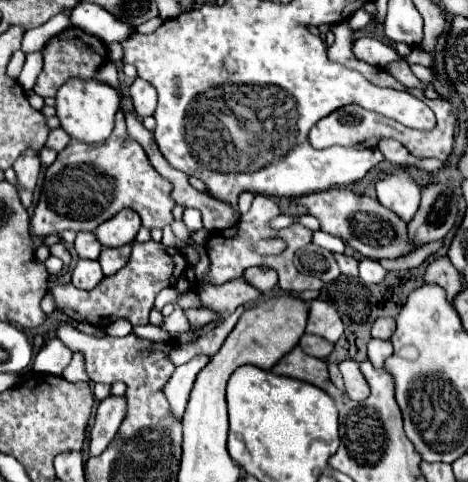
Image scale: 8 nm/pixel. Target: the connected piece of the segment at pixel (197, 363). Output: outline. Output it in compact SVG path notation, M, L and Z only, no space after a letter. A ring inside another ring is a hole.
M197 355L189 363L179 365L175 369L173 377L169 379L169 385L165 387L165 395L171 403L171 409L173 409L175 417L183 417L187 401L189 401L189 393L191 393L193 383L195 383L195 377L207 363L209 363L207 355Z

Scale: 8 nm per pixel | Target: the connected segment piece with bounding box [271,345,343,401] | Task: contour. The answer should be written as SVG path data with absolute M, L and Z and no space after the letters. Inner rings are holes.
M299 345L291 353L287 353L271 371L277 375L287 375L287 377L307 381L307 383L323 389L325 393L329 393L335 401L343 399L343 391L337 389L329 379L327 361L309 357L307 353L303 353L303 349Z

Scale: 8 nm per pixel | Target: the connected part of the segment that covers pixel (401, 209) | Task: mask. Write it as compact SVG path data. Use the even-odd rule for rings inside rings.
M399 167L397 171L385 175L385 179L377 181L375 189L377 189L377 199L381 205L395 211L403 221L413 219L419 205L421 187L407 173L405 167Z

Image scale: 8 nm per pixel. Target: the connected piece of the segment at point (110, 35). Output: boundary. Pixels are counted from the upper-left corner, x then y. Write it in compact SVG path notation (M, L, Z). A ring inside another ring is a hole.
M79 3L71 11L71 23L79 29L85 29L87 33L93 33L95 37L101 37L105 43L121 43L129 37L135 29L117 17L113 17L107 9L95 3Z

